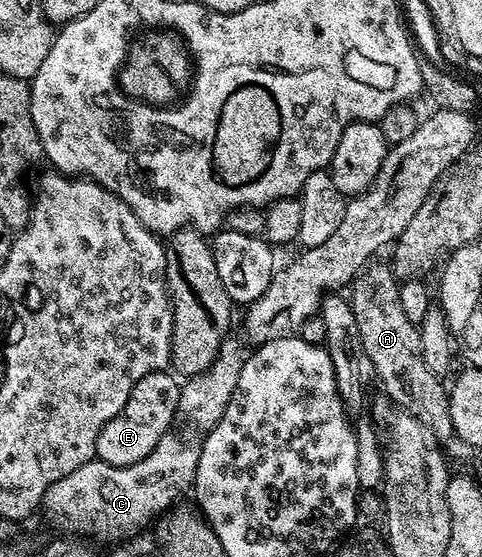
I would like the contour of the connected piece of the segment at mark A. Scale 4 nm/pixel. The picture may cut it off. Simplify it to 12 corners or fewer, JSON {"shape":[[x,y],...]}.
{"shape":[[381,274],[358,316],[359,347],[382,390],[441,445],[449,392]]}

